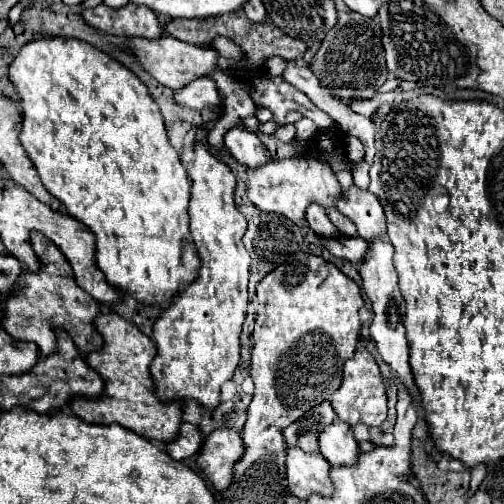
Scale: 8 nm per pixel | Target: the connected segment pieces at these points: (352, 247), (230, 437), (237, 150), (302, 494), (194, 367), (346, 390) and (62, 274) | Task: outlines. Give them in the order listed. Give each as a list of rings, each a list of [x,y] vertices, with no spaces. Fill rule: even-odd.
[[[341,235],[339,239],[323,241],[323,245],[325,245],[335,257],[347,259],[347,261],[351,261],[353,265],[361,265],[361,261],[365,259],[365,253],[369,251],[369,241],[361,239],[359,235],[355,235],[355,237]]]
[[[219,427],[205,439],[197,457],[197,465],[217,491],[225,491],[233,481],[233,463],[241,459],[241,453],[245,453],[241,431]]]
[[[233,127],[223,137],[225,147],[231,151],[231,155],[245,167],[257,169],[271,161],[271,155],[267,147],[259,141],[257,133],[241,127]]]
[[[289,449],[287,453],[287,485],[299,499],[309,499],[311,493],[329,497],[333,483],[329,477],[329,461],[321,453],[305,453],[301,449]]]
[[[197,141],[195,143],[195,157],[191,163],[187,163],[187,173],[191,177],[191,205],[189,205],[189,217],[191,217],[191,237],[199,253],[199,273],[197,279],[187,283],[183,291],[173,295],[169,305],[161,311],[153,325],[153,339],[157,345],[157,357],[151,365],[151,375],[157,385],[157,397],[161,401],[183,401],[183,399],[195,399],[205,407],[219,405],[219,389],[225,381],[229,381],[239,365],[239,333],[241,325],[247,313],[247,279],[249,279],[249,265],[251,257],[241,241],[247,229],[245,217],[235,207],[235,175],[231,169],[209,151],[207,143]]]
[[[357,351],[355,357],[345,361],[343,369],[343,381],[341,387],[335,391],[333,401],[331,401],[337,417],[345,421],[347,425],[381,425],[387,419],[387,393],[385,393],[385,383],[381,379],[379,367],[369,351]]]
[[[31,233],[31,243],[35,247],[37,257],[41,259],[41,269],[37,273],[27,271],[25,275],[21,275],[11,297],[3,303],[1,321],[5,331],[19,341],[37,343],[41,355],[45,357],[49,357],[49,353],[57,349],[57,327],[65,329],[73,337],[79,353],[85,357],[93,351],[103,349],[103,337],[95,327],[95,317],[101,313],[99,303],[77,285],[69,261],[61,253],[61,249],[53,245],[53,241],[47,241],[41,233]]]

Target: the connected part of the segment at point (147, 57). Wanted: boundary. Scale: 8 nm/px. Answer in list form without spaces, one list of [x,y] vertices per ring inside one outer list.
[[[163,35],[161,39],[157,41],[147,41],[147,39],[129,39],[127,45],[133,49],[133,53],[137,55],[139,63],[143,65],[143,69],[153,77],[157,79],[161,85],[165,87],[171,87],[171,89],[181,89],[185,87],[189,81],[195,81],[195,79],[201,79],[201,77],[207,77],[209,73],[213,71],[219,71],[217,67],[217,59],[219,59],[219,53],[215,53],[213,49],[209,47],[199,47],[199,45],[191,45],[191,43],[183,43],[171,35]]]

